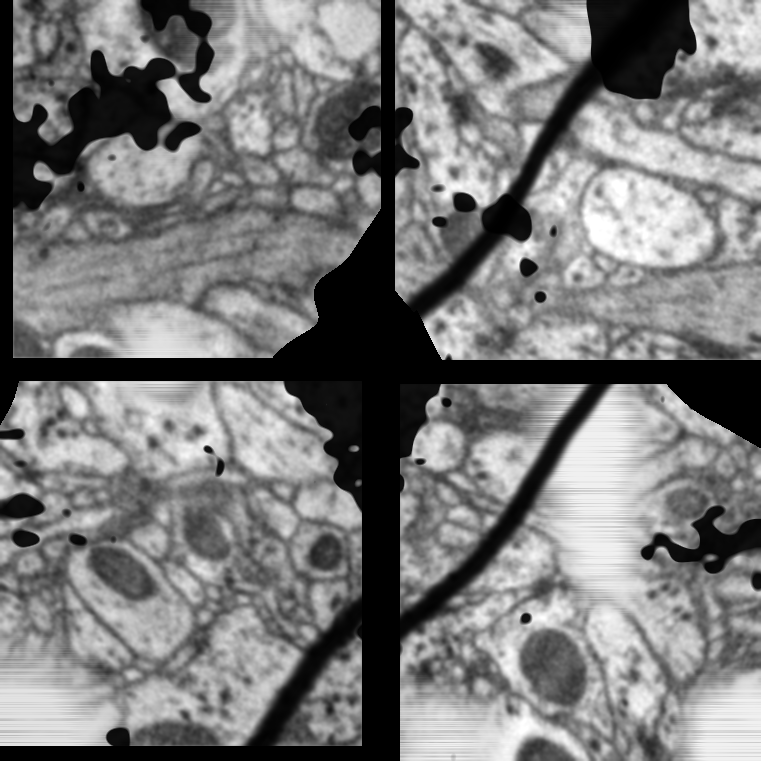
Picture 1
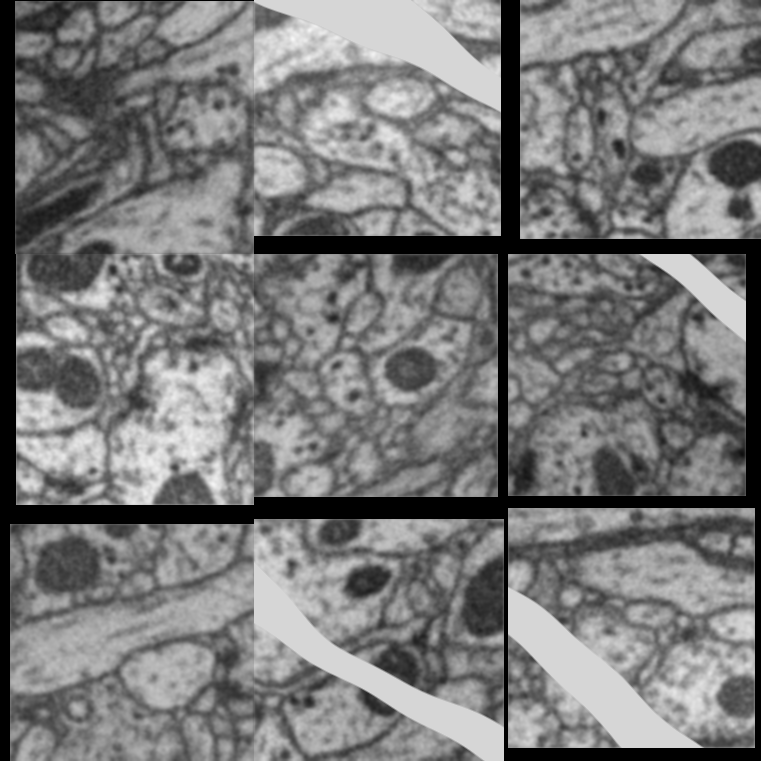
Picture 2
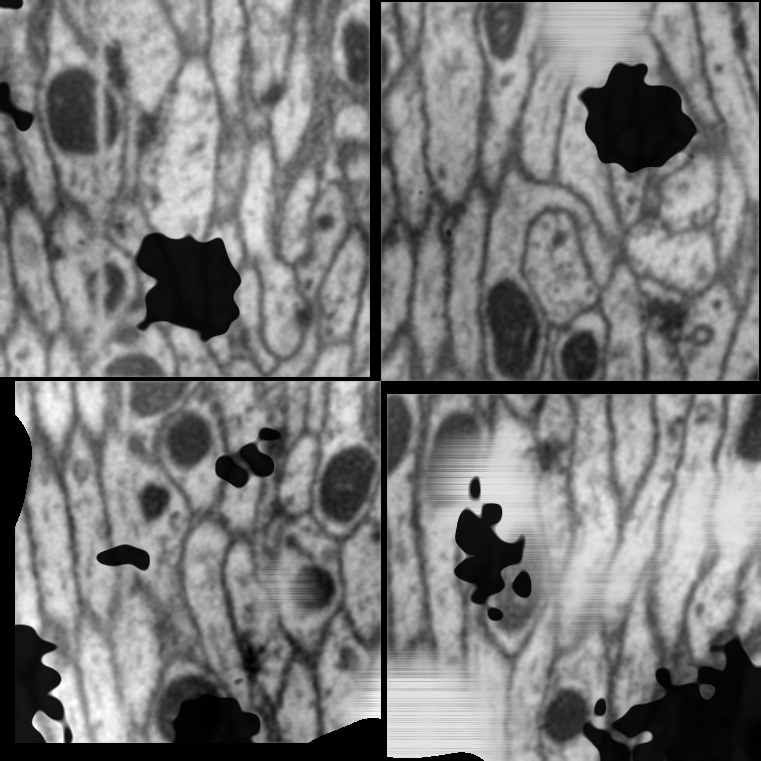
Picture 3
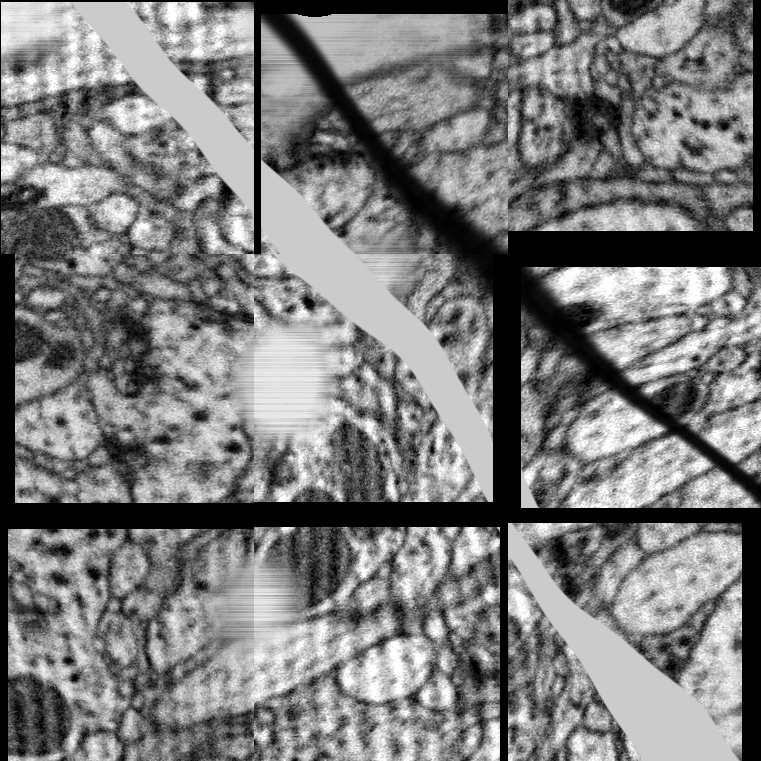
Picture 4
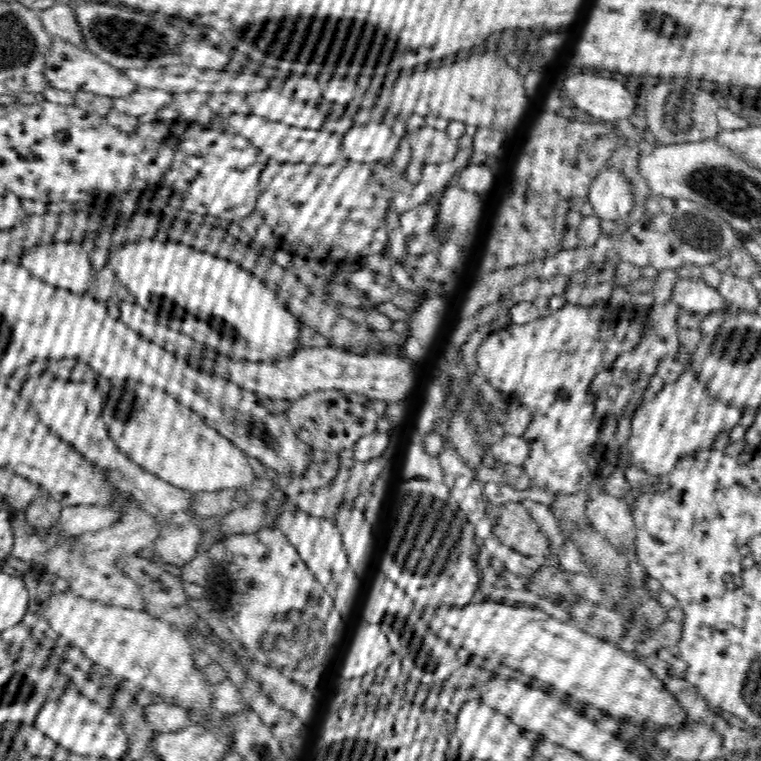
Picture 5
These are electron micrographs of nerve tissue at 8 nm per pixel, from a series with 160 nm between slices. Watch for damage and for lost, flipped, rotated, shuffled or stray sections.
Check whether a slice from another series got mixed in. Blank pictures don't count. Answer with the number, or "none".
3

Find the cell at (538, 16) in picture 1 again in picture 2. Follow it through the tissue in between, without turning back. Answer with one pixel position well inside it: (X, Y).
(459, 298)

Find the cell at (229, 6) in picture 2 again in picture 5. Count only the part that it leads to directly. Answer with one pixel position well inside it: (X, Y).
(69, 69)

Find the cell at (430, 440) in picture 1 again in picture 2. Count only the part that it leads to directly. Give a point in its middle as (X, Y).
(404, 97)

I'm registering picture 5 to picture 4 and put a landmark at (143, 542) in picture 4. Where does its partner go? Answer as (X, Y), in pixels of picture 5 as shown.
(603, 524)

